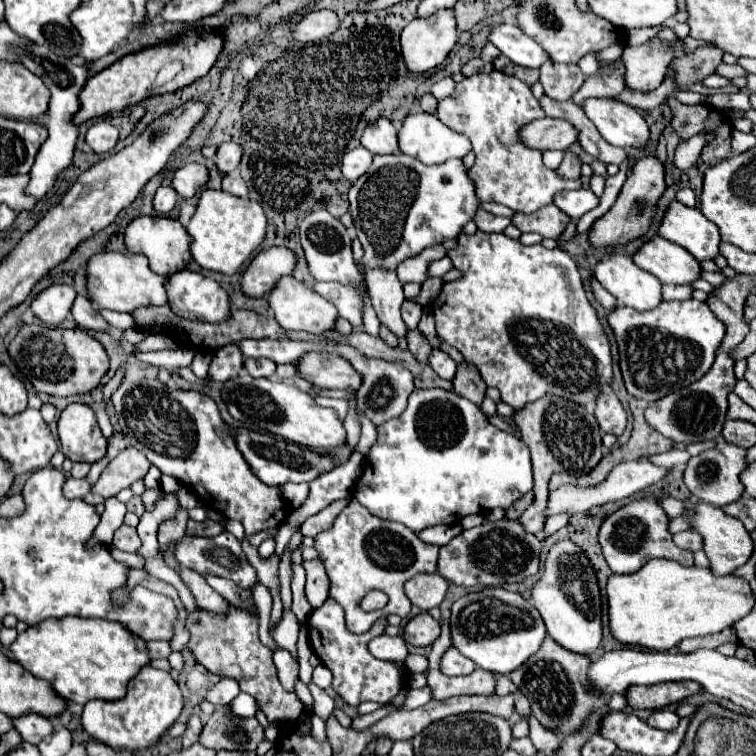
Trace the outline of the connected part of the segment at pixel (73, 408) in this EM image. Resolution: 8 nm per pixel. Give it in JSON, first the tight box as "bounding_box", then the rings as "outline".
{"bounding_box":[59,404,107,462],"outline":[[[69,404],[59,416],[61,452],[71,462],[99,462],[107,454],[107,440],[95,412],[85,404]]]}

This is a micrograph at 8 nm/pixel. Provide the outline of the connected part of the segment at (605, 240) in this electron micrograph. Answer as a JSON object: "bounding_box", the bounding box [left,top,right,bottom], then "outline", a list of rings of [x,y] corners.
{"bounding_box":[589,156,667,248],"outline":[[[643,156],[639,158],[633,168],[629,178],[625,180],[615,204],[611,206],[611,210],[607,214],[603,214],[591,228],[589,232],[589,240],[593,246],[599,248],[607,248],[607,246],[617,246],[617,244],[627,244],[633,238],[643,236],[649,230],[651,218],[655,214],[655,204],[661,198],[661,194],[665,192],[667,184],[665,184],[665,168],[663,164],[655,158],[655,156]]]}

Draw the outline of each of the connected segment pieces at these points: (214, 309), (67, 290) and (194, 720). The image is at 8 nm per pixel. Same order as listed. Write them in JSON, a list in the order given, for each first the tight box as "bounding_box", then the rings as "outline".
[{"bounding_box":[167,270,231,322],"outline":[[[181,270],[173,274],[167,282],[167,294],[169,294],[169,308],[173,314],[185,318],[185,320],[201,320],[201,322],[223,322],[231,318],[231,300],[227,292],[213,280],[197,272]]]},{"bounding_box":[31,286,75,326],"outline":[[[51,286],[31,302],[31,312],[45,326],[57,326],[69,318],[75,296],[71,286]]]},{"bounding_box":[183,714,201,748],"outline":[[[191,714],[189,716],[189,720],[187,720],[187,730],[185,730],[185,734],[183,734],[183,746],[185,748],[189,748],[191,744],[195,744],[197,742],[197,738],[199,738],[199,734],[201,734],[201,718],[199,716],[195,716],[195,714]]]}]

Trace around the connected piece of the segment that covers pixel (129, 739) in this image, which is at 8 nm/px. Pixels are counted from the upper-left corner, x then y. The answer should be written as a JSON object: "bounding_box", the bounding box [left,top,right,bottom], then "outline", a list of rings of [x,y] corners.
{"bounding_box":[83,664,183,750],"outline":[[[151,664],[143,666],[137,676],[129,680],[129,692],[119,700],[91,700],[83,710],[83,728],[91,738],[105,742],[113,748],[141,750],[155,744],[167,728],[179,718],[183,708],[183,698],[177,682],[169,672],[157,670]]]}

